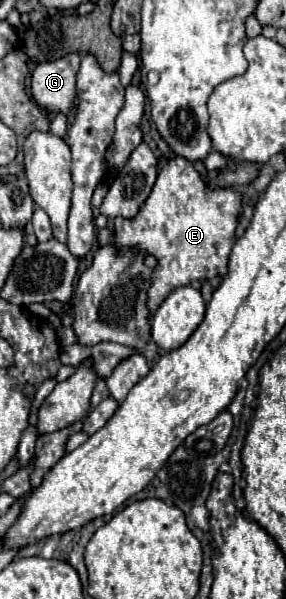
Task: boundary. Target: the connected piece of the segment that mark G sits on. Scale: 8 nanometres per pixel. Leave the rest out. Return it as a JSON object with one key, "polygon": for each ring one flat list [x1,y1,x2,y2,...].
{"polygon":[[70,52,58,60,42,62,32,72,32,94,40,108,68,114,76,98,76,74,80,54]]}

